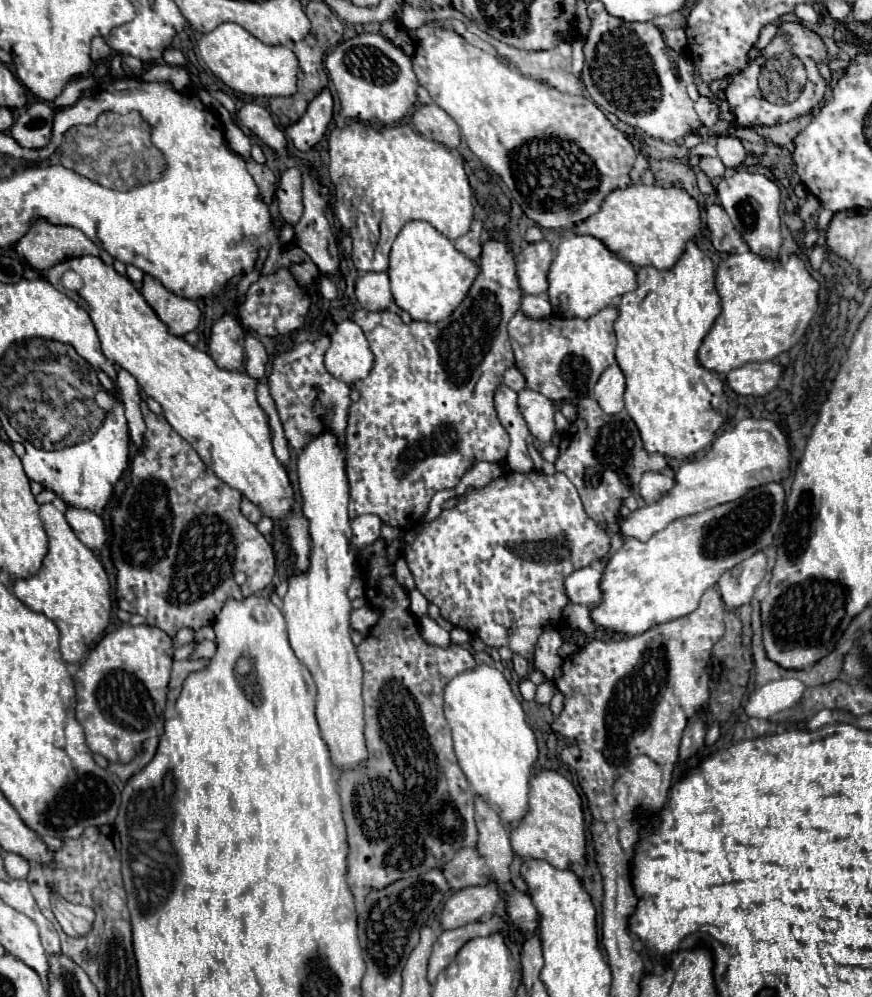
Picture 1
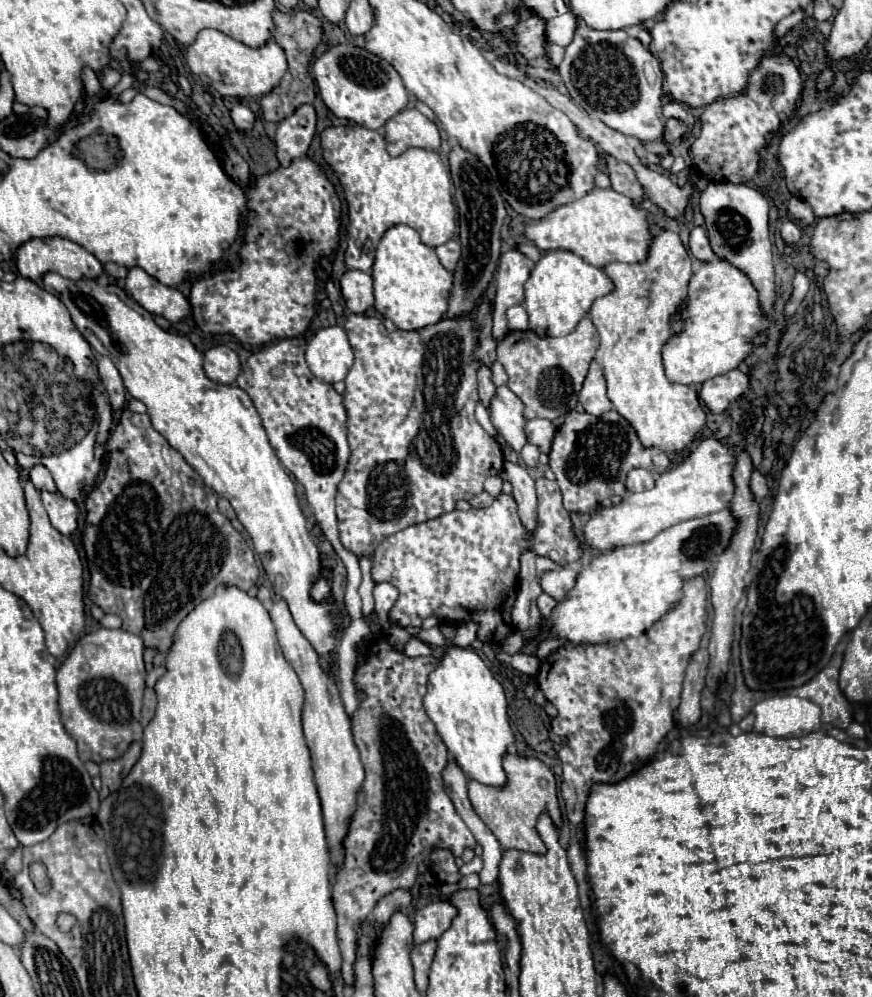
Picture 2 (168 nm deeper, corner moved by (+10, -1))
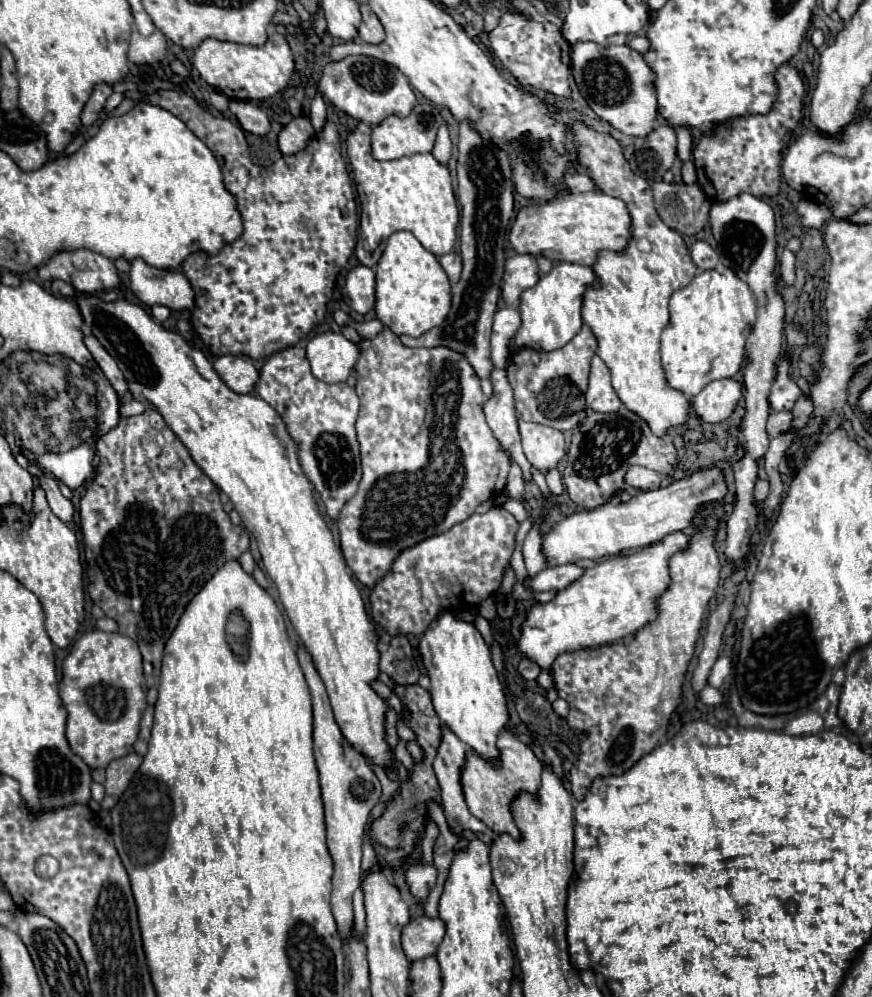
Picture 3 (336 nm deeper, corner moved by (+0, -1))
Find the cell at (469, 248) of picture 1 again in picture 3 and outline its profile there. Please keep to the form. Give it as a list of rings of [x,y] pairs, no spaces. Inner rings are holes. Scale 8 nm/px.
[[[452,251],[440,257],[440,265],[444,267],[444,271],[450,277],[450,283],[456,283],[460,279],[460,271],[462,271],[462,255]]]

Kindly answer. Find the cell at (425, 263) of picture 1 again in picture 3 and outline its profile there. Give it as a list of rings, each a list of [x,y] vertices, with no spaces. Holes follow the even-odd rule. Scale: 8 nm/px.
[[[410,231],[394,233],[376,269],[376,317],[396,335],[420,337],[424,331],[444,323],[450,313],[450,303],[450,281],[438,257],[422,247]]]

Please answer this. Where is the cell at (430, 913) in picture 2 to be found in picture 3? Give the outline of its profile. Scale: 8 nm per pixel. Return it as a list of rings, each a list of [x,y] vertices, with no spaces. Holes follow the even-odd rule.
[[[420,915],[412,919],[402,931],[402,947],[410,961],[424,959],[434,955],[438,945],[446,935],[446,923],[440,917],[426,917]]]

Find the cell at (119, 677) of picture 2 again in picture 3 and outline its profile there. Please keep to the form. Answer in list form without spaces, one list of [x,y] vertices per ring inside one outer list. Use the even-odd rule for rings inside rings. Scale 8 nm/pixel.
[[[98,629],[84,633],[64,659],[62,675],[60,699],[68,711],[66,737],[72,751],[80,755],[90,769],[106,767],[112,759],[126,757],[138,739],[140,719],[148,707],[142,655],[134,639]]]

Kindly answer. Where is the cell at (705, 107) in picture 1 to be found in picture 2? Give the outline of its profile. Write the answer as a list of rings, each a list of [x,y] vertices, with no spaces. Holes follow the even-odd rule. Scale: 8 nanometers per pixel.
[[[668,119],[666,127],[664,127],[664,143],[674,143],[678,139],[682,139],[686,133],[686,125],[678,119]]]

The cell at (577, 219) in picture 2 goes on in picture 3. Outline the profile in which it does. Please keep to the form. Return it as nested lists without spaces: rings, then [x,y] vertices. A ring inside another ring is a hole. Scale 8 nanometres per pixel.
[[[602,191],[570,193],[548,201],[546,205],[530,203],[522,207],[510,231],[510,243],[516,253],[546,255],[552,261],[568,261],[578,265],[594,265],[598,251],[624,251],[630,243],[630,213],[622,199]]]

